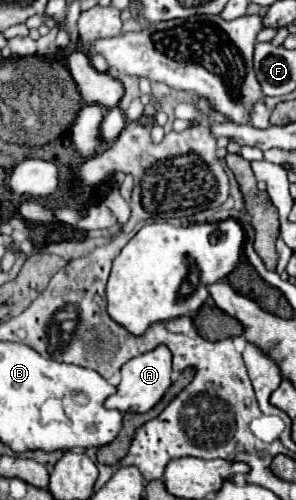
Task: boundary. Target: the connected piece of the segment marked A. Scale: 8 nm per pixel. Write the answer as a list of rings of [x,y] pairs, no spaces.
[[[158,345],[156,349],[142,353],[134,359],[130,359],[128,363],[124,363],[120,375],[122,375],[122,381],[120,381],[116,393],[110,395],[104,401],[104,405],[108,409],[118,409],[120,413],[126,413],[126,411],[146,413],[162,399],[166,389],[172,385],[172,379],[170,379],[170,375],[172,375],[172,355],[170,355],[166,345]]]

